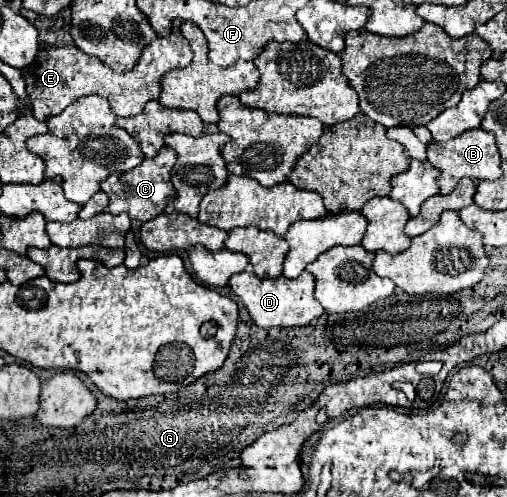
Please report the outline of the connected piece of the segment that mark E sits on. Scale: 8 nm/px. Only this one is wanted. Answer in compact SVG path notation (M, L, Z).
M181 20L173 22L171 34L169 36L157 36L149 48L141 54L141 60L133 66L129 72L115 72L107 68L103 62L97 58L87 56L81 52L77 46L49 46L45 50L39 50L37 60L23 70L25 82L27 82L27 106L33 118L37 120L47 120L51 116L57 116L63 112L73 100L87 96L87 94L97 94L109 100L109 108L115 116L135 116L143 110L143 106L149 100L155 100L159 96L159 82L163 74L167 74L173 68L183 68L191 62L193 54L189 48L189 42L181 36Z

